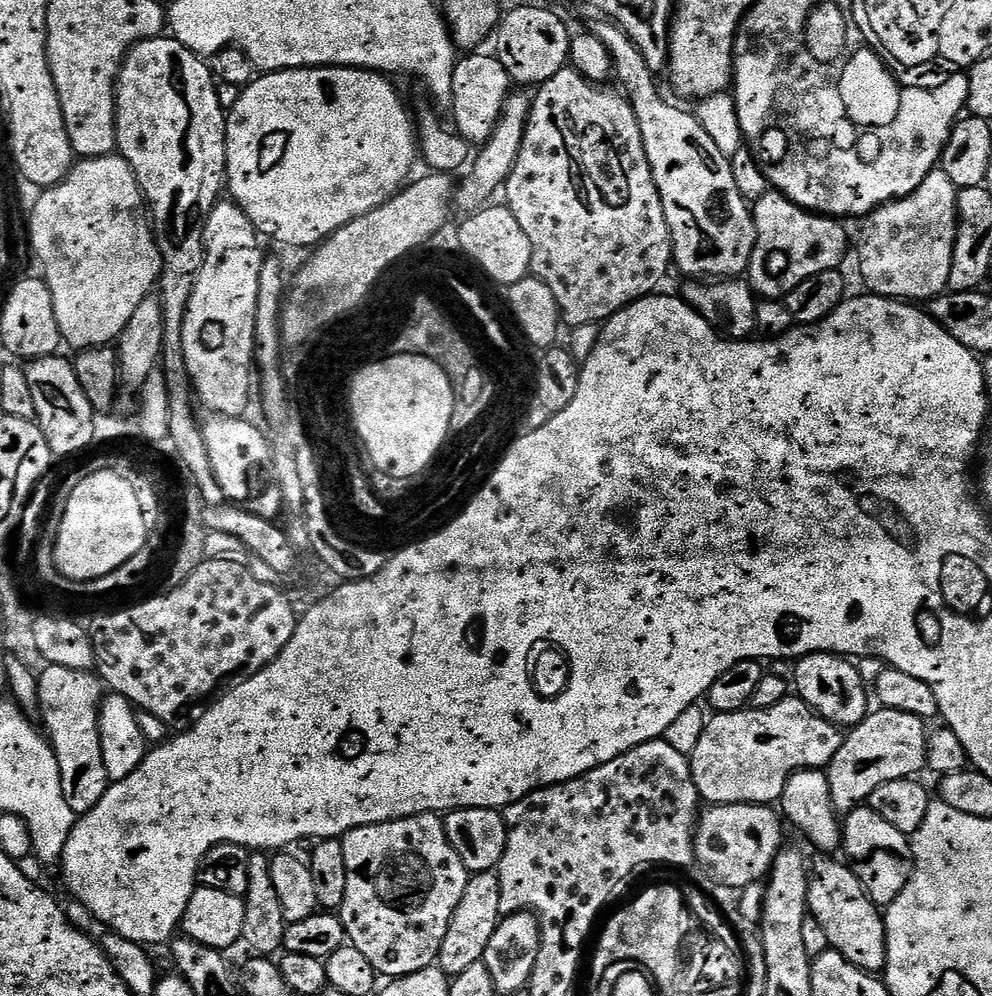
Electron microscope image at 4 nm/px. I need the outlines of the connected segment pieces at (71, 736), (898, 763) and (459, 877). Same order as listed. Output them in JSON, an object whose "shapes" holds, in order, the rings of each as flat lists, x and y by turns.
{"shapes":[[[48,664,46,670,48,721,42,724,42,728,58,758,62,795,66,797,70,810,74,810,77,817,82,817,94,810,98,802,102,802,110,783,106,774,106,762,102,758,100,737,100,705,106,688,99,675,92,670,70,670,70,666,57,664]],[[881,707,869,711,861,724,855,725,845,735,842,746,834,754,830,765,832,806,836,812,847,814,861,807,868,801,870,794,874,794,874,790,878,790,878,786,882,786,882,782,919,777,921,775,919,772,925,771,928,762,929,735,929,725,914,714,902,714,902,710,890,710]],[[407,816,401,820,358,826,342,837,346,854,346,898,338,915,347,943,359,950,384,978,409,976,437,963,450,918,454,918,454,910,458,910,458,902,462,902,462,894,466,894,470,874,454,846,450,846,446,826,442,822,420,823,424,822]]]}

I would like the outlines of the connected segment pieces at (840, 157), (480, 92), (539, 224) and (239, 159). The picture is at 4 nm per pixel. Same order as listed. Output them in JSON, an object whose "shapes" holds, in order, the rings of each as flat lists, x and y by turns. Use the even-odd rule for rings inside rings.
{"shapes":[[[776,48,772,50,773,57,745,57,744,52,736,52,734,60,740,63,740,74,733,75,732,95,736,100,739,125,742,126,745,139,760,138,767,128,772,127,776,127,784,135,784,145,781,146,780,152,784,155,785,164,774,165,773,173,771,172,770,184,775,191,787,193,788,188,797,188,798,191,808,195,809,211,829,218,845,218,844,216,864,218,875,212,882,204,889,204,892,200,901,200,904,196,909,196,932,173,932,169,941,163,941,156,951,136,952,128,961,119,968,102,968,77,964,72,952,73,945,86,937,91,905,91,903,97,898,98,892,122,884,122,884,126,878,126,860,122,852,116,842,94,844,76,828,76,828,68,832,68,832,62,818,62,818,66,814,70,808,70,804,76,792,76,792,72,802,74,804,68,796,70,790,64,776,64,774,60],[782,95,807,106,793,107,782,98],[835,120,840,120,840,133,837,136,833,136,828,128,820,128,820,124,832,124],[827,180,828,193,820,200,820,195,824,192,820,184,826,183]],[[468,54,465,58,457,59,454,70,454,90,452,91,452,120,455,131,469,145,482,146,494,134,494,130,500,121,500,115,504,109,504,103,509,98,513,82,503,68,502,62,496,60,495,55,476,56,480,54]],[[569,66,558,70,552,78,535,89,536,96,531,99,532,110,528,116,522,146,514,162,514,170,510,170,508,181,502,189,502,196,508,199,505,200,506,206,514,214,514,218,518,218,518,226,522,226,526,238,530,238,531,275,537,280,546,282,546,286,550,286,550,294,554,294,563,323,569,329,587,324,603,325,611,316,618,314,636,300,653,295,659,289,656,287,667,278,668,267,671,269,674,264,672,235,668,229,666,214,662,210,662,198,658,194,658,186,652,177,650,162,646,158,646,146,642,146,642,130,638,126,638,118,627,96,621,94,615,87,614,89,600,88,604,87,587,80,582,73]],[[291,68,281,72,266,72,257,77,249,88,245,87,241,91,238,102,226,112,226,188,231,199,247,214,261,237,268,239,269,236,288,248,311,249,325,243,328,237,333,236,354,218,382,206,409,183,416,160,418,164,418,128,414,123,414,116,412,120,411,114,408,113,399,90,388,81,391,79,385,73,372,72,368,68]]]}

